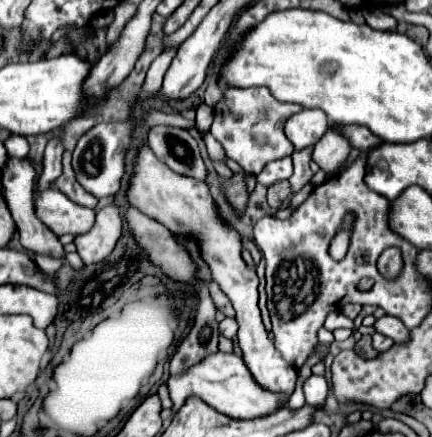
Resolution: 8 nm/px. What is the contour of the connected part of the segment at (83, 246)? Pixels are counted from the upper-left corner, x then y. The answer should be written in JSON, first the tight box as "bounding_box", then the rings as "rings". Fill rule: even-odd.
{"bounding_box":[75,202,123,266],"rings":[[[109,202],[103,210],[97,212],[97,222],[93,224],[93,228],[75,238],[75,246],[81,260],[87,266],[103,262],[113,252],[121,236],[121,228],[123,228],[123,216],[115,206],[115,202]]]}

